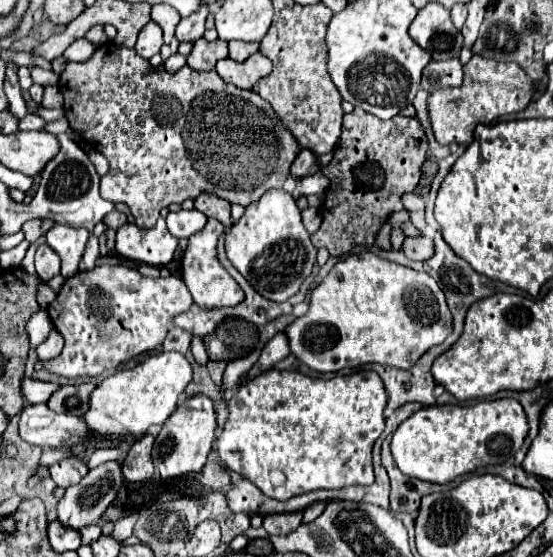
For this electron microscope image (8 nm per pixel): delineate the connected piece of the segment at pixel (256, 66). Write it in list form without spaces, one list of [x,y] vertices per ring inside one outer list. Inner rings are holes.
[[[255,53],[245,63],[223,59],[215,69],[227,83],[237,85],[239,89],[253,89],[261,77],[267,77],[271,73],[271,61],[267,61],[267,57],[263,57],[261,53]]]

